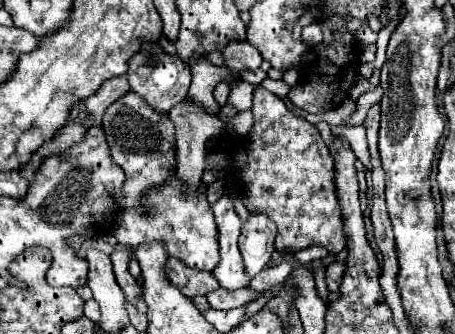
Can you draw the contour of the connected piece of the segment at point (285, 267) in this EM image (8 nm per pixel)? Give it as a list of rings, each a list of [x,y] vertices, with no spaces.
[[[281,262],[281,264],[275,266],[275,268],[263,268],[261,274],[257,274],[257,276],[251,280],[249,288],[265,292],[265,290],[269,290],[269,288],[273,288],[273,286],[277,286],[277,284],[283,284],[283,282],[289,278],[289,274],[291,274],[291,264],[289,264],[289,262]]]

